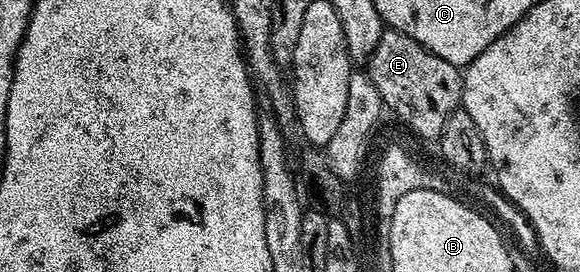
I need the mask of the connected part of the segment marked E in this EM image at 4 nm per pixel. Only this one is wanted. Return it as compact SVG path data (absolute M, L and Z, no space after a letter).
M387 28L376 43L364 71L376 83L383 106L390 109L411 129L428 140L437 142L444 131L444 123L462 104L462 73L459 66L440 59L416 39L400 31Z

